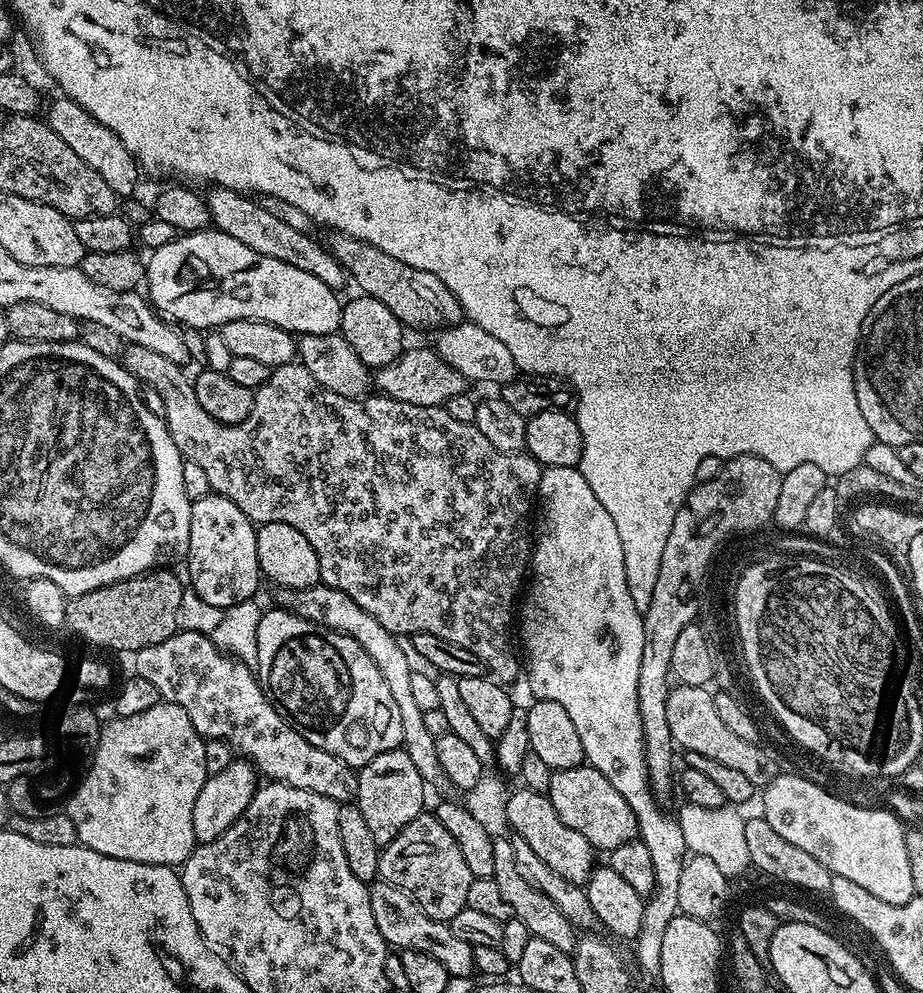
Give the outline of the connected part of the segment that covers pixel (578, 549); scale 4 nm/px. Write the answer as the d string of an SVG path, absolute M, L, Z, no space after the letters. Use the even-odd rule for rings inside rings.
M554 466L553 468L544 468L540 473L540 490L538 493L538 531L534 536L534 547L530 561L530 583L526 588L528 601L526 601L525 604L523 601L522 607L518 612L518 640L519 643L520 640L524 643L525 653L523 652L523 655L526 657L526 676L528 672L528 684L532 687L533 697L535 697L536 700L558 702L558 706L562 706L562 710L566 710L566 714L570 714L570 722L574 722L574 730L578 730L578 738L582 738L582 750L584 751L585 761L587 761L591 767L597 768L597 770L610 781L610 786L614 786L614 790L618 790L618 794L622 794L622 798L626 798L626 802L630 802L630 810L634 810L636 820L640 823L638 839L644 843L646 850L650 850L650 859L654 862L654 882L656 883L656 888L652 891L652 895L647 897L644 901L642 930L636 935L634 947L636 947L637 962L640 963L646 971L656 974L659 973L660 970L662 938L666 935L666 926L670 926L670 922L680 912L680 907L678 906L678 881L682 878L684 861L689 855L689 850L686 846L686 838L682 838L679 819L677 819L675 815L667 816L667 814L660 809L661 801L658 799L656 793L652 791L652 786L648 782L648 767L646 766L644 735L642 734L642 718L638 710L638 666L642 666L644 618L642 613L638 610L634 598L630 598L630 590L626 586L627 570L624 559L622 558L622 538L620 537L620 531L614 526L614 518L610 514L606 514L604 501L595 496L594 490L590 490L590 482L586 482L586 478L580 472L579 467Z

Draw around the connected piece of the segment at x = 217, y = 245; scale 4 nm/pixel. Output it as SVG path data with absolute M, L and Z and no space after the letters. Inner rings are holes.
M215 230L189 232L177 235L166 246L155 249L146 260L147 299L161 316L184 328L216 330L220 325L235 320L261 320L293 334L330 334L340 326L342 300L326 282L290 266L278 262L278 258L266 258L250 246L242 246L238 238Z

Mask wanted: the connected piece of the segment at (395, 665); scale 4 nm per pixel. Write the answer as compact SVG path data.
M321 582L315 588L276 588L274 594L276 594L275 603L285 612L292 612L310 622L352 636L354 642L358 642L358 646L362 646L362 650L366 650L366 654L370 654L370 658L374 658L382 678L386 681L386 687L390 689L390 695L398 706L398 714L402 718L402 747L404 752L410 754L414 766L418 766L418 774L422 774L425 785L432 786L432 784L440 783L443 785L446 777L438 762L436 737L430 734L430 730L426 730L424 712L418 710L412 696L410 678L414 671L414 665L408 661L408 656L410 657L409 649L405 645L404 649L400 645L403 643L398 637L390 630L386 630L386 626L382 626L382 622L378 622L378 618L366 614L366 610L362 610L362 606L358 606L358 602L354 602L354 598L342 594L342 590L332 588L329 584Z

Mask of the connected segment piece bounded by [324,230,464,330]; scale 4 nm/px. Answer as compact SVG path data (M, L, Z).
M332 230L327 235L324 242L328 251L343 265L353 285L356 284L363 295L377 298L384 306L389 307L390 312L405 327L438 330L455 327L463 321L464 315L457 296L436 274L407 266L406 262L391 257L386 251L354 239L344 232Z

